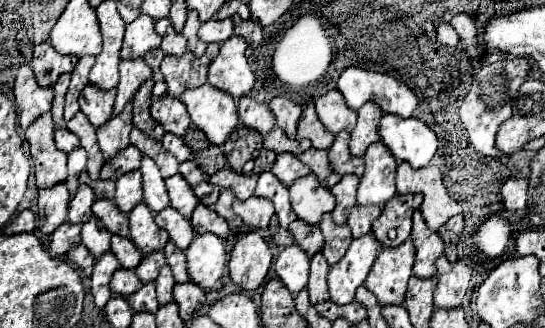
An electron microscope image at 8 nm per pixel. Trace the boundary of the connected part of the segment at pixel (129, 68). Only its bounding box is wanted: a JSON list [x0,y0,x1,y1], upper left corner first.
[115,59,151,115]

